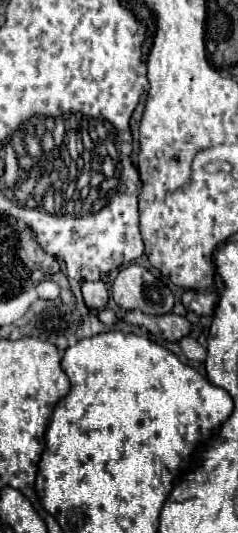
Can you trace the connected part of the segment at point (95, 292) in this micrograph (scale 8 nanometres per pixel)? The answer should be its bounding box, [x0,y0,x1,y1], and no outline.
[81,280,109,310]

